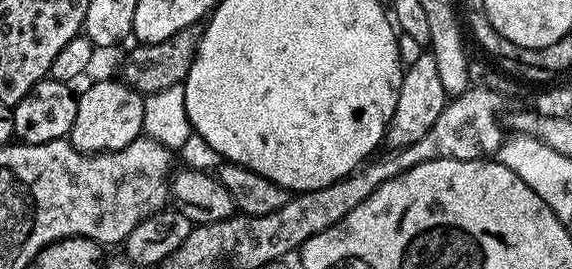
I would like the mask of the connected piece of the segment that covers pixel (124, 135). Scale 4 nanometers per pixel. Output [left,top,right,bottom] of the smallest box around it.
[69,79,146,154]

